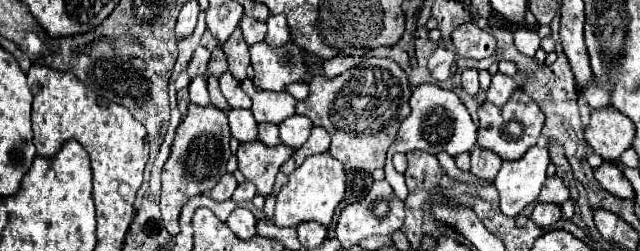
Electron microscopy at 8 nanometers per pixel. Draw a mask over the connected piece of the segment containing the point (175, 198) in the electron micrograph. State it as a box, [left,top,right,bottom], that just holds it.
[161,103,231,235]

